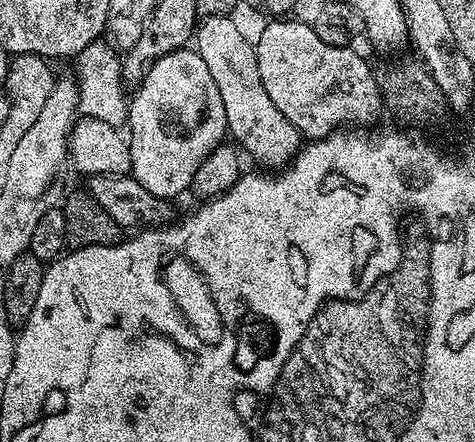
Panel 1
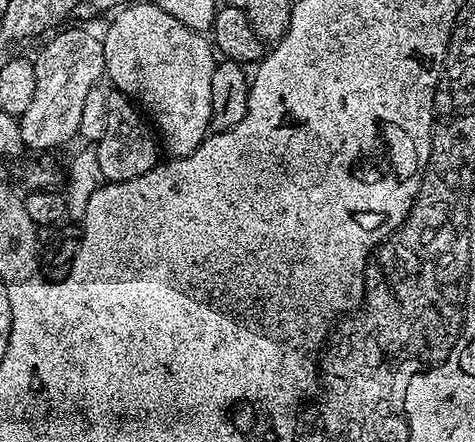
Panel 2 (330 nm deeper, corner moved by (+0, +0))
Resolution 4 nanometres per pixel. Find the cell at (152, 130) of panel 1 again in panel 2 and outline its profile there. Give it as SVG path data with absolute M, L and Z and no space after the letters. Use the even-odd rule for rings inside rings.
M155 2L131 4L119 9L113 15L116 17L113 18L108 33L103 33L102 36L107 79L112 79L112 86L122 90L125 96L131 96L139 101L143 111L154 121L155 131L162 137L163 147L165 144L172 151L169 153L173 157L186 156L204 140L212 122L210 78L217 66L217 61L212 60L213 45L207 35L188 28L171 13L158 7Z

